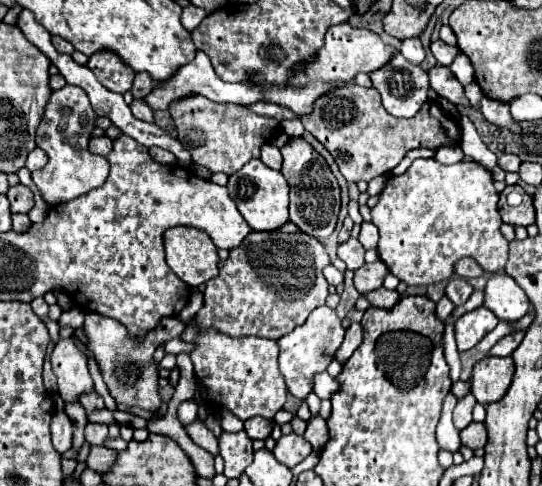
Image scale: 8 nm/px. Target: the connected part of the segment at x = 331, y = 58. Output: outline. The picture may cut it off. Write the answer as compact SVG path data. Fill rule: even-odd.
M349 23L333 25L325 35L325 45L319 49L317 59L309 63L303 71L295 71L289 85L305 85L307 81L327 81L327 83L349 83L355 79L357 73L373 73L381 67L385 67L393 57L397 49L389 43L385 43L377 33L369 29L355 29Z

